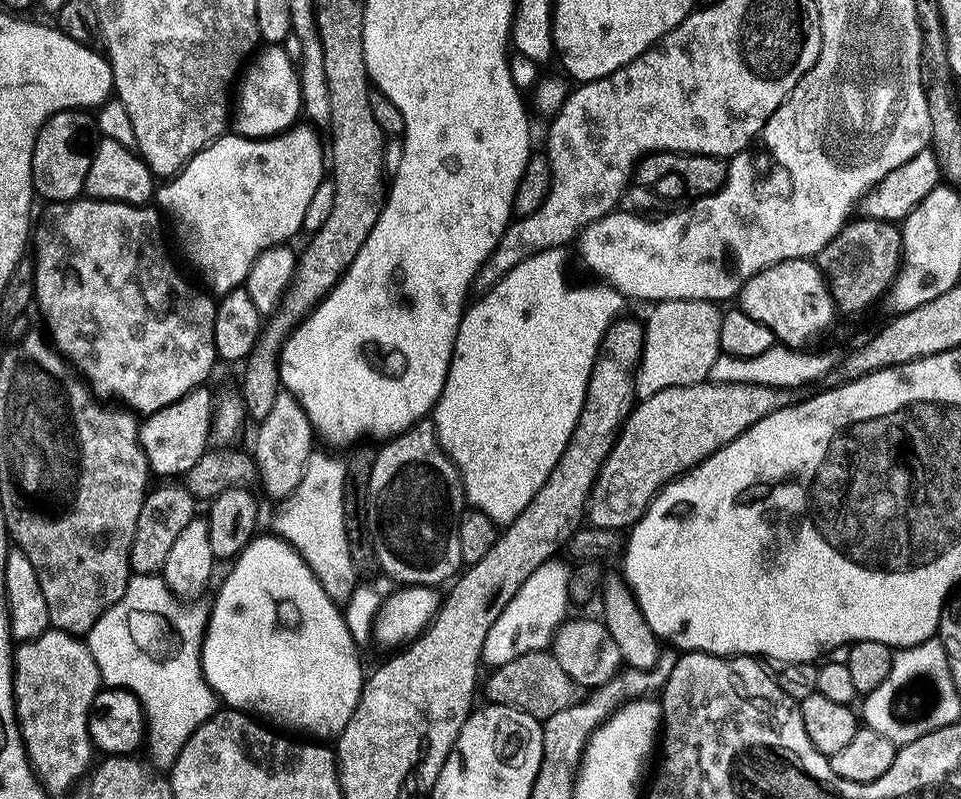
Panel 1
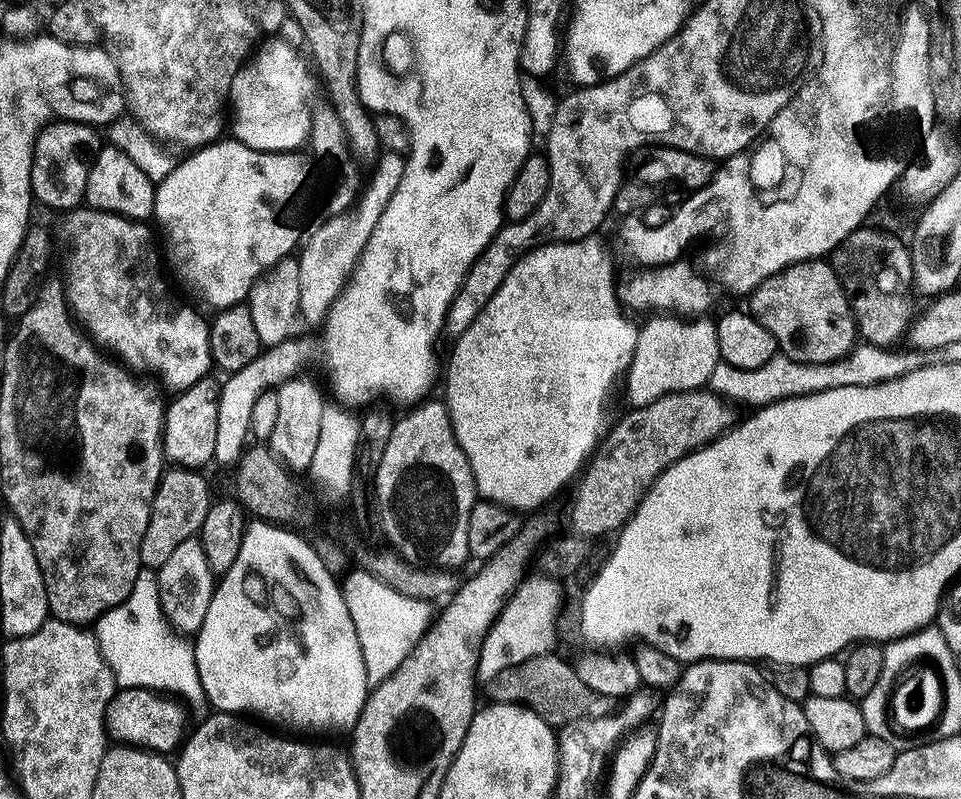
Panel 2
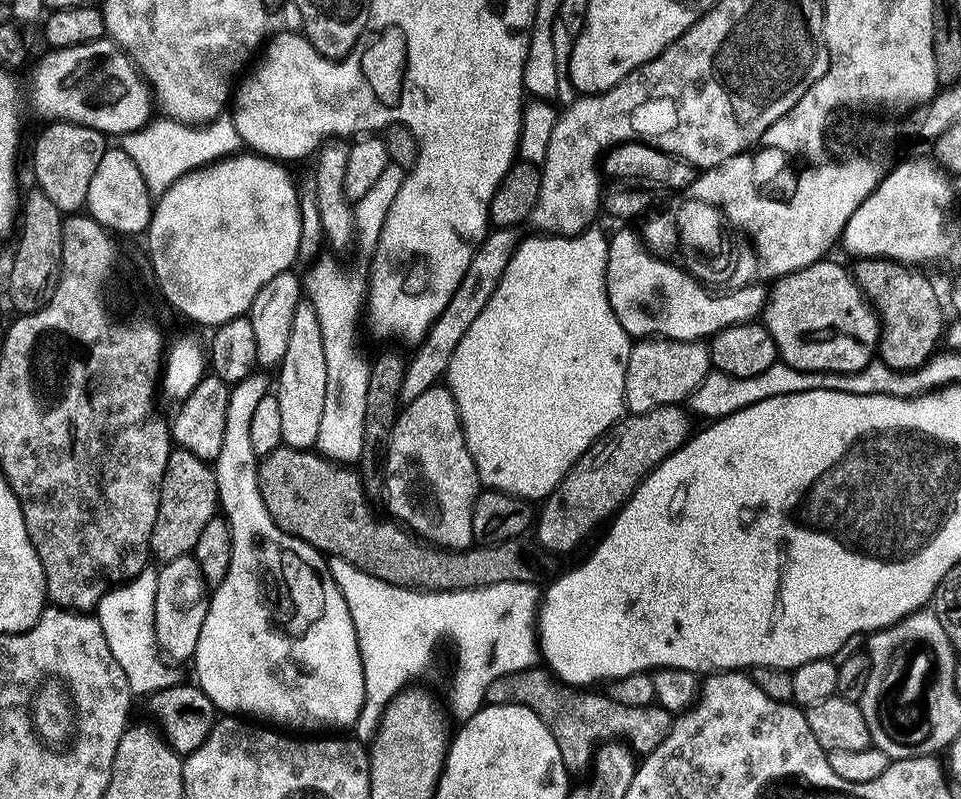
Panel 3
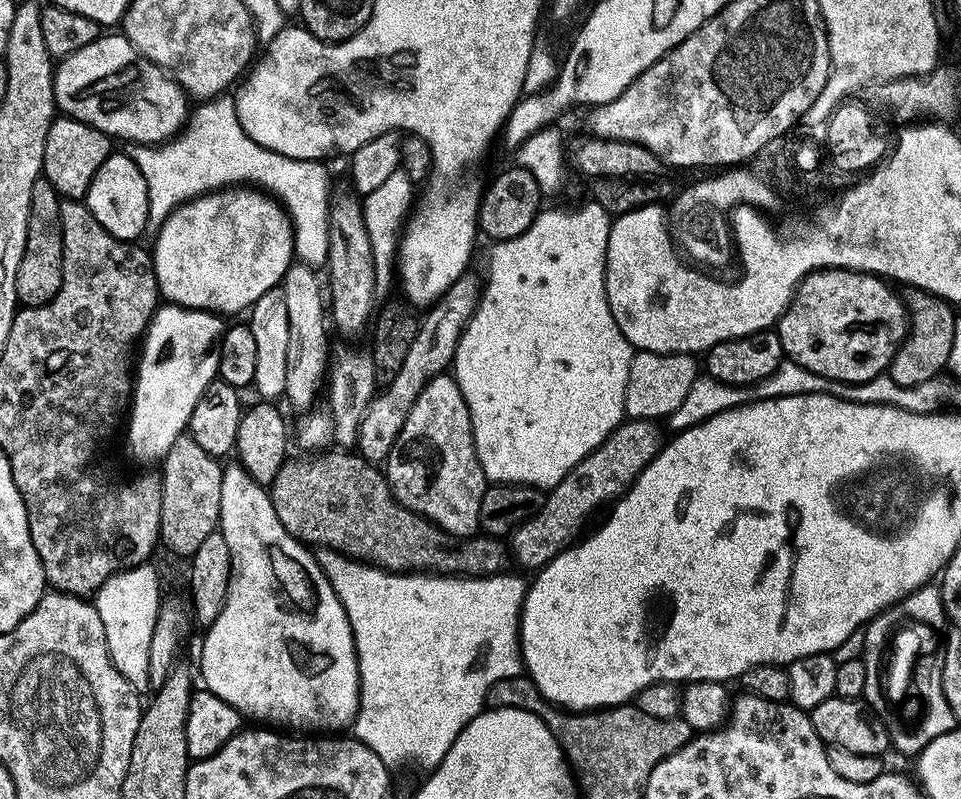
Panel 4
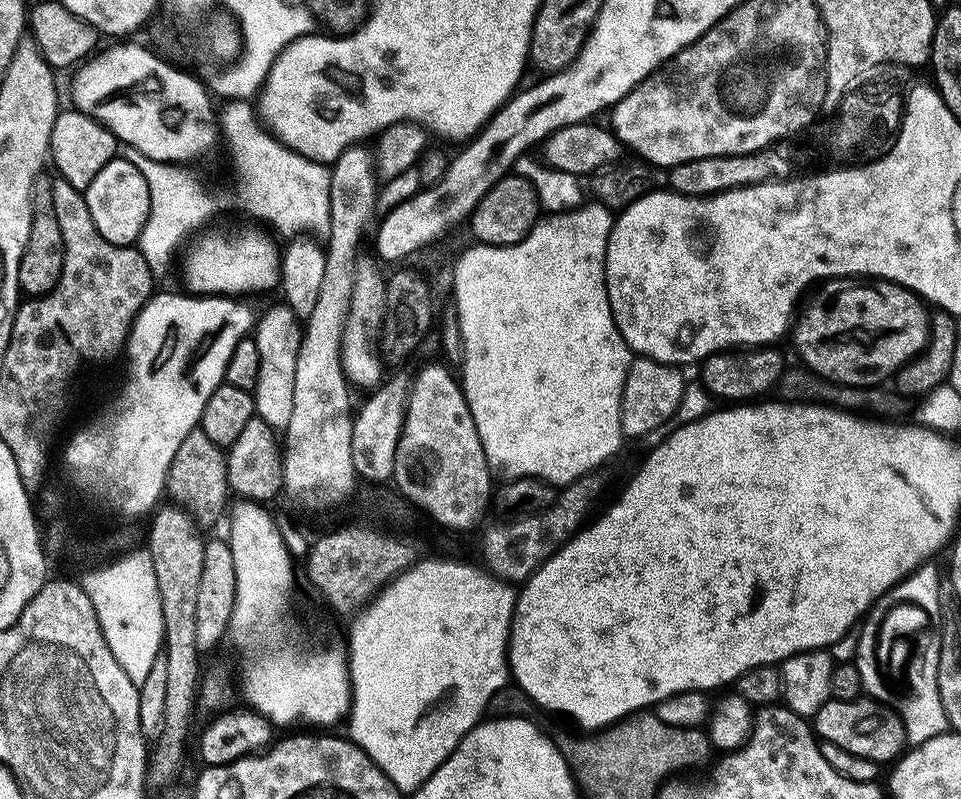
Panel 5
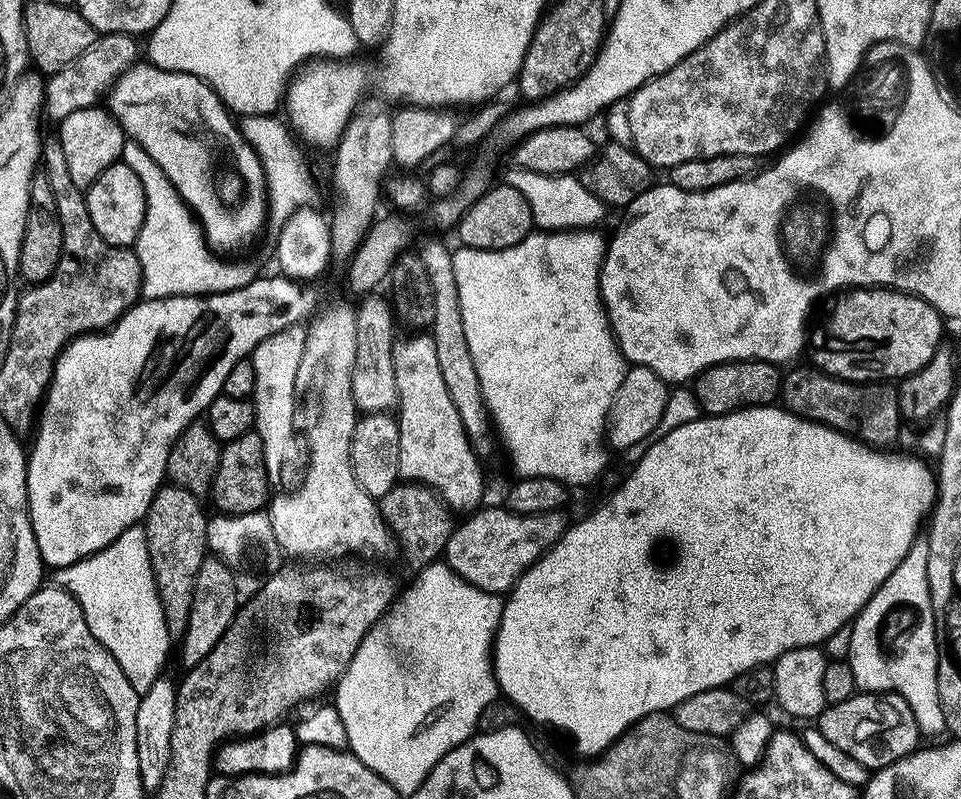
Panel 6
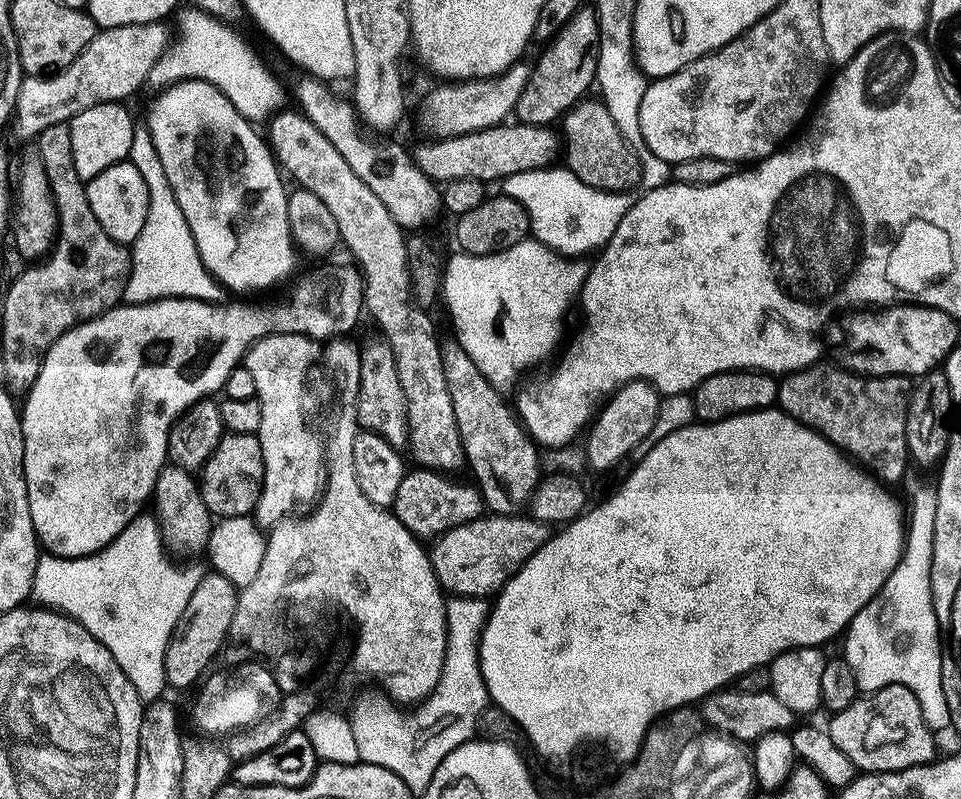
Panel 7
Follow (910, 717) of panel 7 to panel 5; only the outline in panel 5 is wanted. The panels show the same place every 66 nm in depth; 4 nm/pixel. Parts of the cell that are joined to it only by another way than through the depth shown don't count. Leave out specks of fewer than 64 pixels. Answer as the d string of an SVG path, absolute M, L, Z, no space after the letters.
M861 698L854 702L832 699L815 716L814 731L820 740L842 746L842 750L846 750L858 758L873 760L875 764L881 766L888 766L899 761L909 747L906 726L902 722L899 712L891 706L877 706L868 698Z

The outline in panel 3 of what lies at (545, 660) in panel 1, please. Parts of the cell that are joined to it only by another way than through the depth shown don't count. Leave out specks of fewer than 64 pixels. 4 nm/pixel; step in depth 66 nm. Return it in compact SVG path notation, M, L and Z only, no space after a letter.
M537 666L530 670L522 670L518 674L506 674L506 678L498 678L498 682L494 682L494 686L490 686L487 703L491 706L526 706L530 710L534 710L534 714L538 714L538 718L542 718L542 722L548 727L550 734L554 734L554 738L562 750L564 764L572 774L584 772L588 767L589 771L597 759L598 749L609 742L623 742L633 753L641 752L640 756L644 758L658 750L658 746L662 746L662 742L672 729L673 713L659 706L631 708L612 700L611 695L599 696L598 693L599 691L596 690L573 690L561 684L551 671Z

